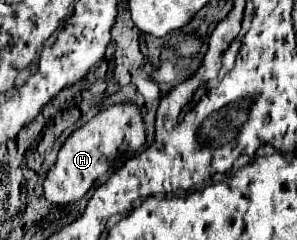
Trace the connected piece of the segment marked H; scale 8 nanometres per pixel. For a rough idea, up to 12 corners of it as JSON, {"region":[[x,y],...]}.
{"region":[[137,106],[75,130],[43,182],[53,206],[79,202],[111,160],[145,142]]}

